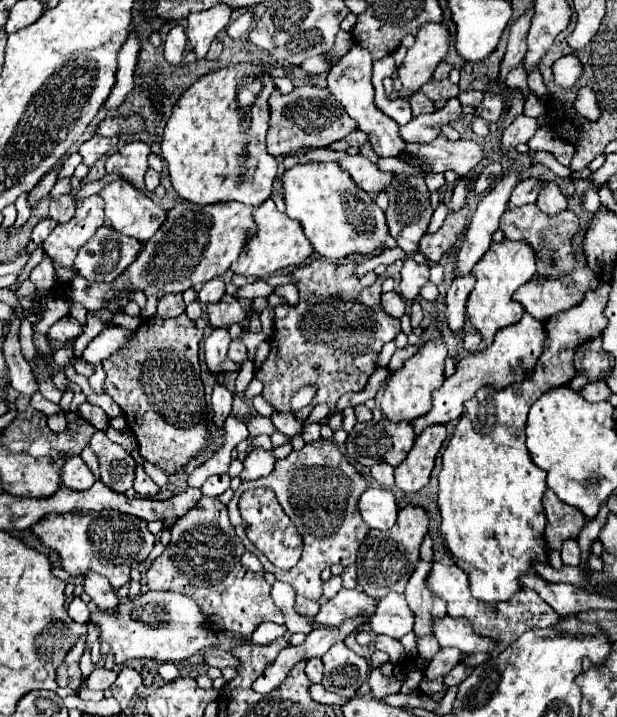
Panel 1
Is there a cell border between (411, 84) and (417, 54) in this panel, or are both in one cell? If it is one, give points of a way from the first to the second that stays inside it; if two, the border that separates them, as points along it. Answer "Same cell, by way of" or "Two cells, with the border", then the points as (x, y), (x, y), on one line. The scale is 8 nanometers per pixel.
Same cell, by way of (410, 83)

